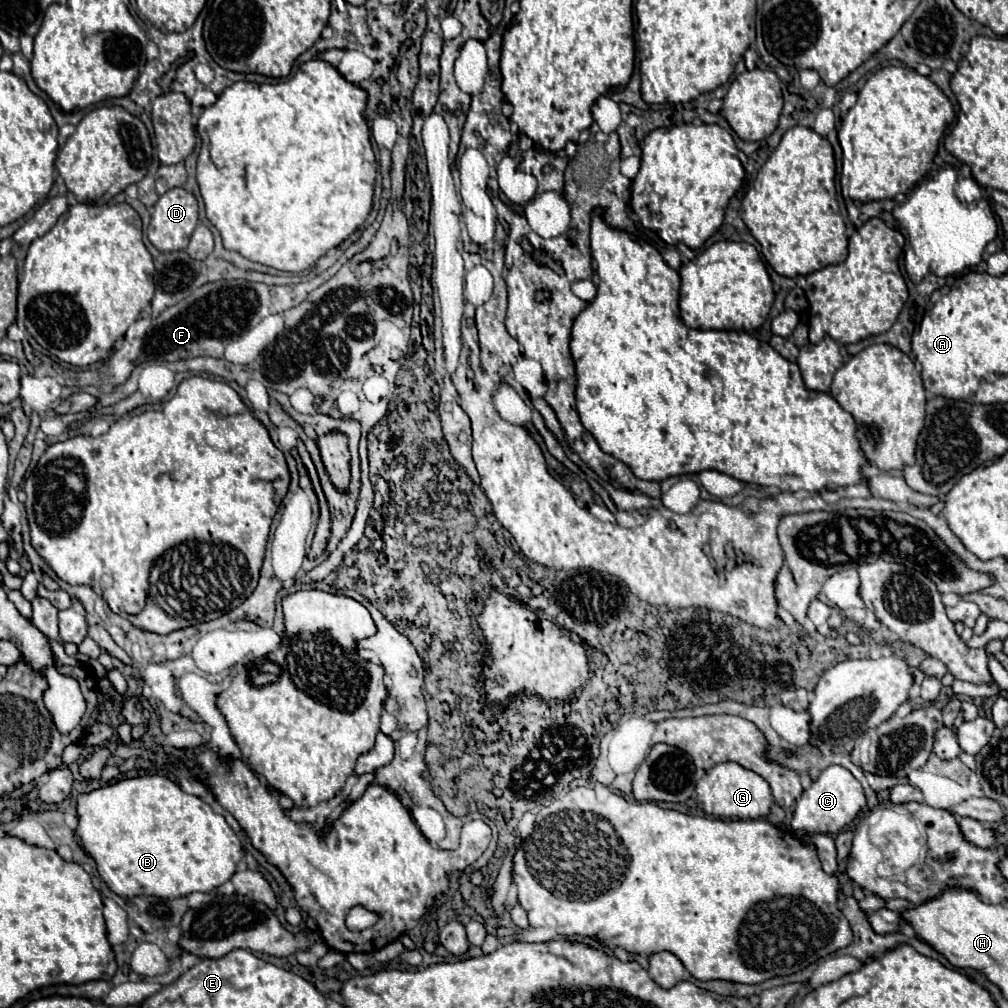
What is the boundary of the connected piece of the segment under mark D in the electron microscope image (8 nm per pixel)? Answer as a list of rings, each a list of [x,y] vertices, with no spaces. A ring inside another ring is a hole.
[[[172,188],[158,198],[152,222],[148,226],[148,240],[160,252],[184,250],[198,224],[198,202],[192,192]]]

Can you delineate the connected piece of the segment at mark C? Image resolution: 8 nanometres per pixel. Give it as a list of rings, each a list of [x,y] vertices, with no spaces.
[[[830,766],[826,768],[808,790],[802,792],[800,800],[796,802],[794,818],[792,818],[792,832],[796,836],[814,836],[818,832],[822,834],[838,834],[844,826],[848,826],[858,812],[866,806],[866,796],[862,790],[862,784],[850,774],[850,770],[842,766]]]

